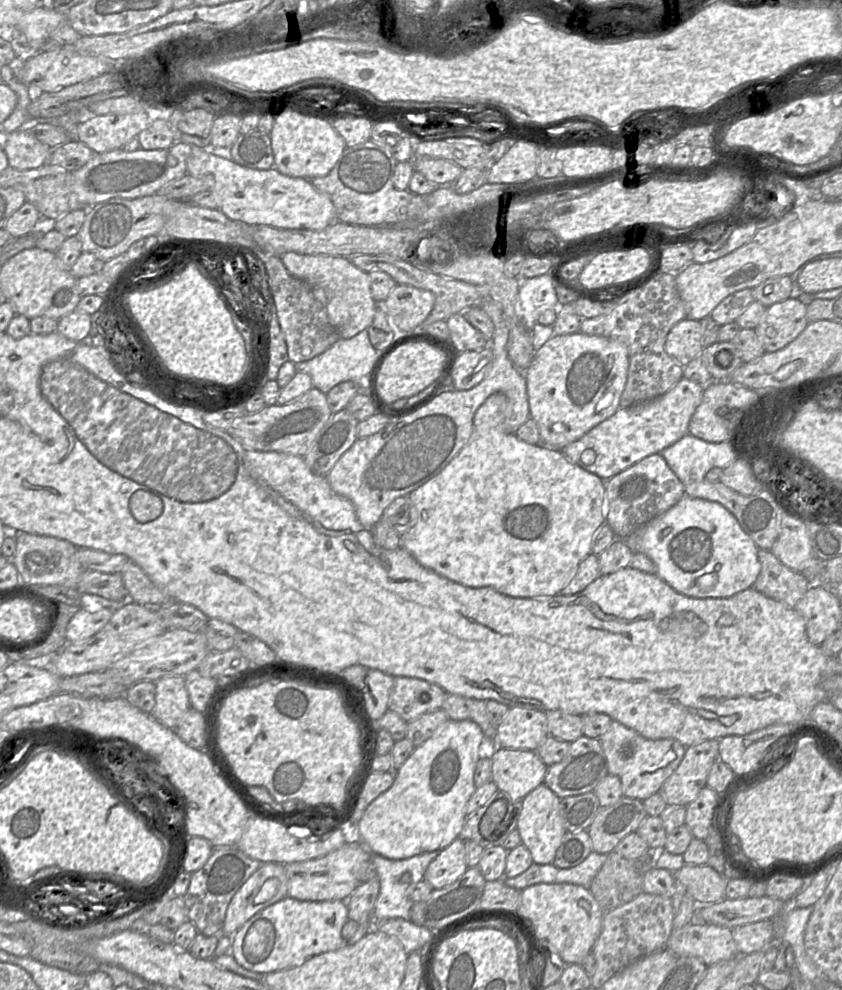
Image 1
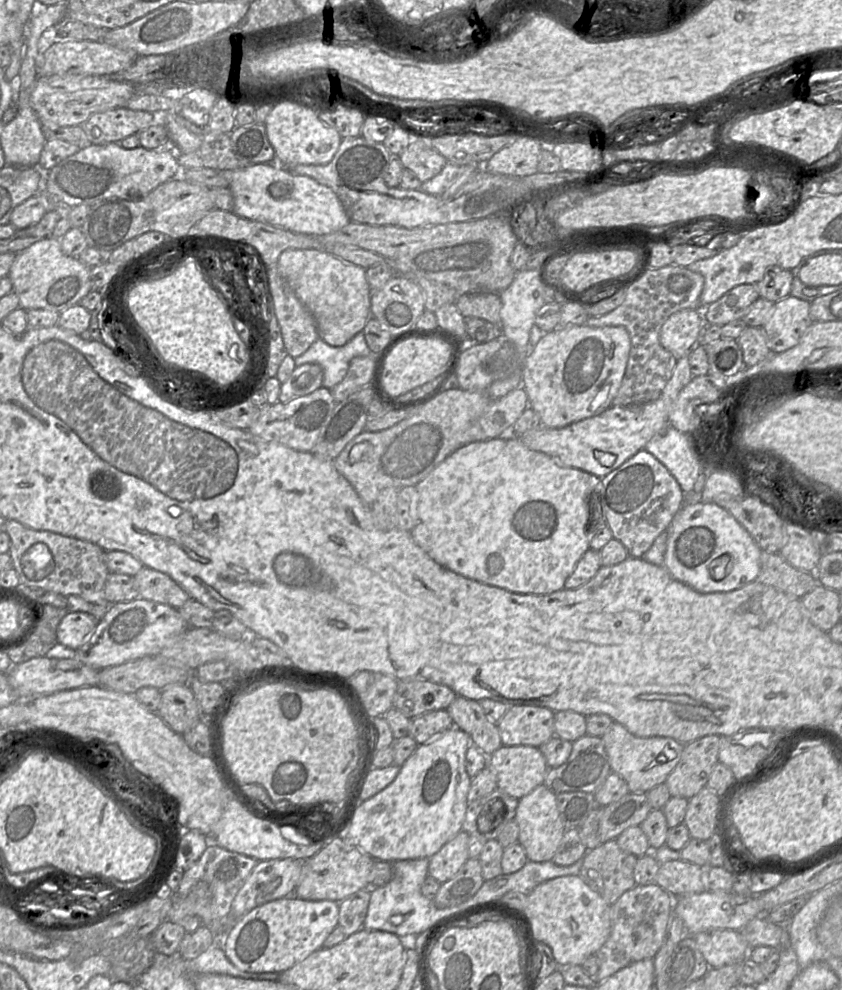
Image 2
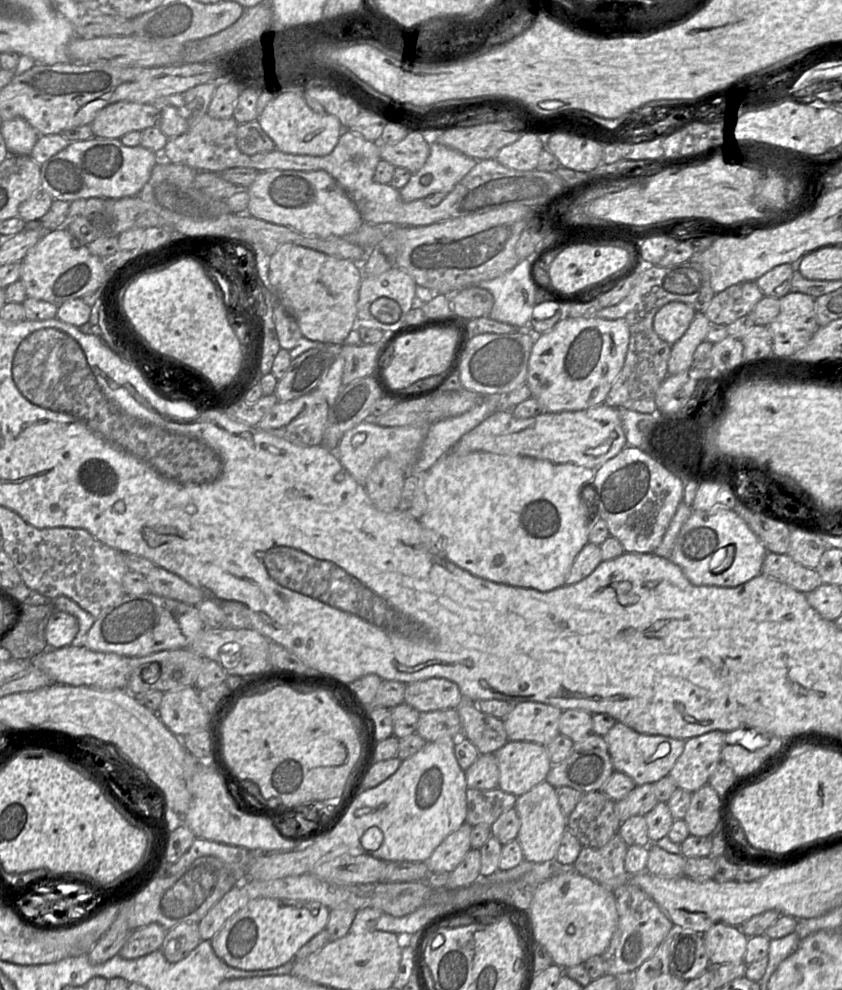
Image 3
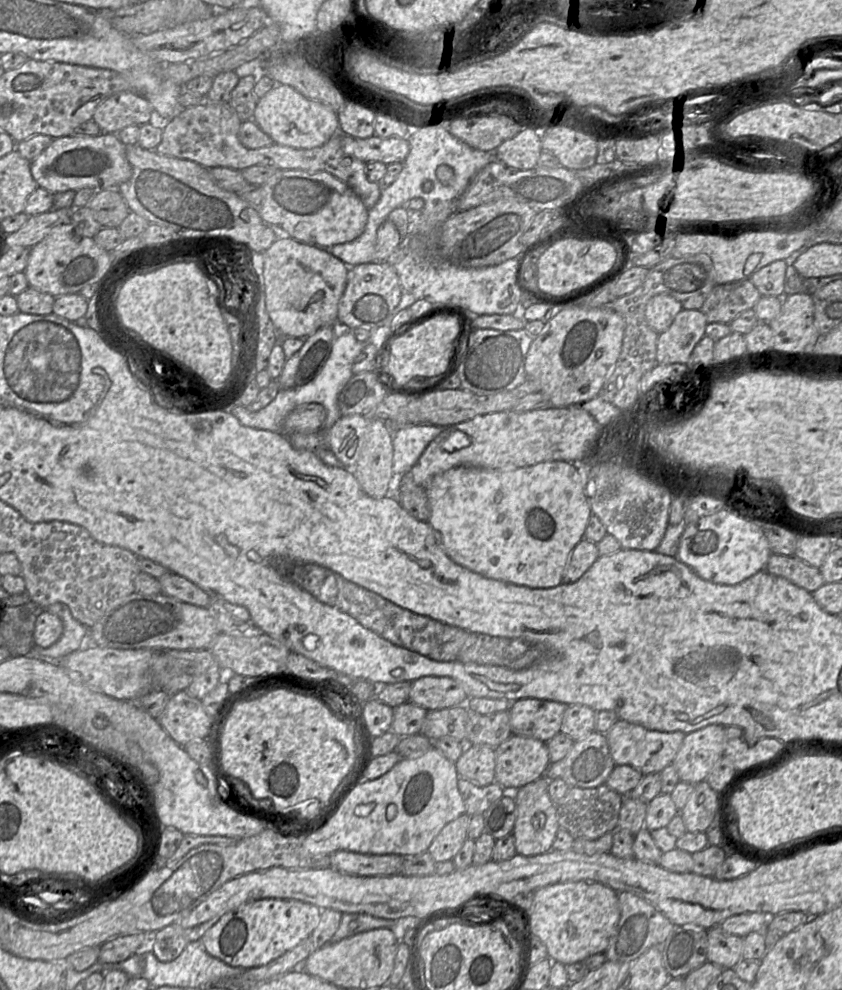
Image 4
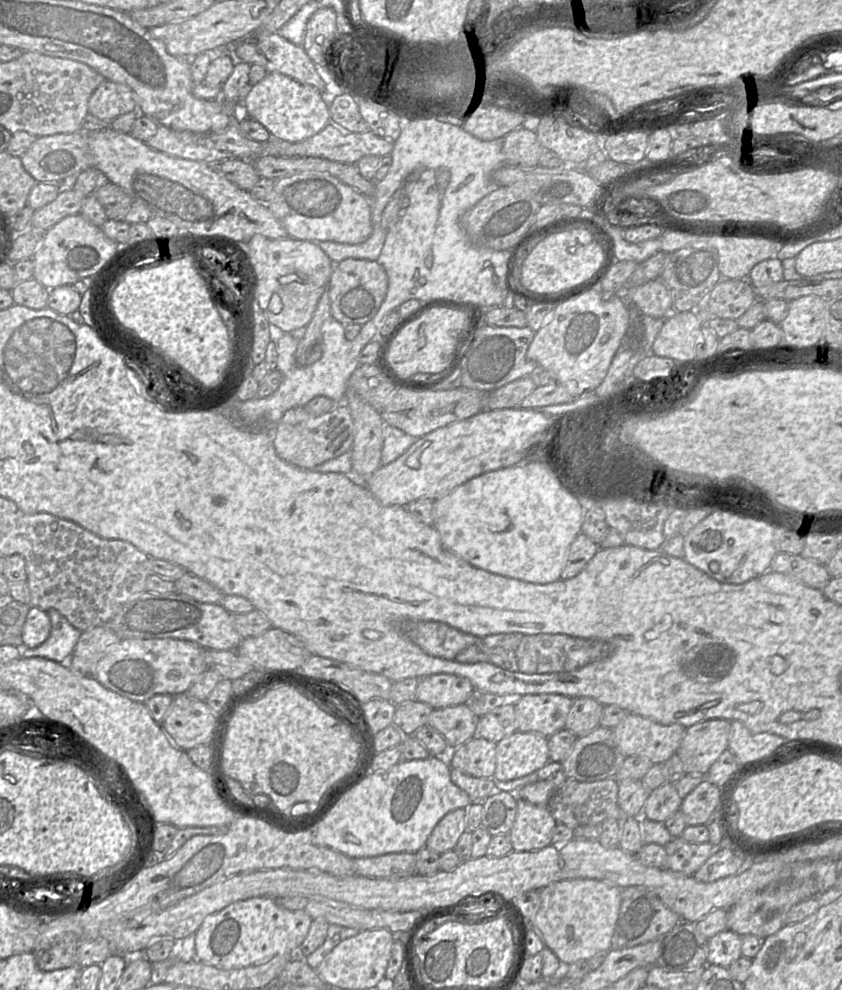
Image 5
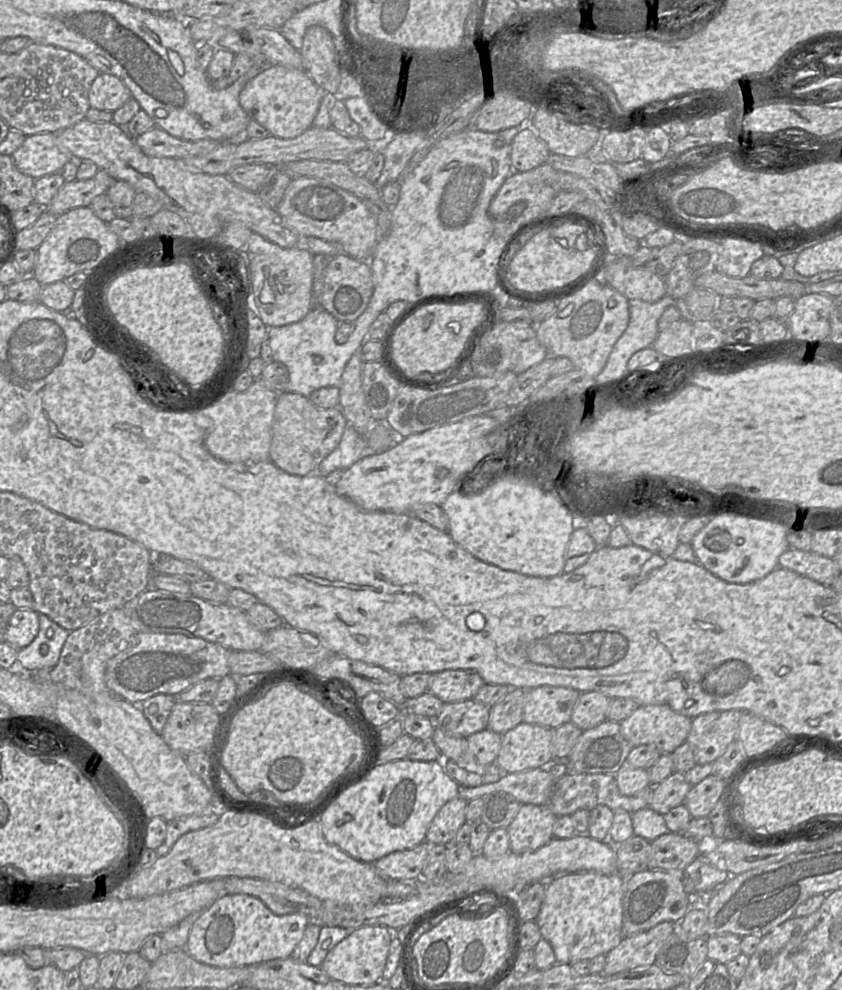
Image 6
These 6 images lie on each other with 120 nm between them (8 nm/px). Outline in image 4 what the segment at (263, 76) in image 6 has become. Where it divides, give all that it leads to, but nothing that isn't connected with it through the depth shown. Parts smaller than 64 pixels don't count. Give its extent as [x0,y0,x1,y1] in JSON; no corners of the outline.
[253,84,341,149]

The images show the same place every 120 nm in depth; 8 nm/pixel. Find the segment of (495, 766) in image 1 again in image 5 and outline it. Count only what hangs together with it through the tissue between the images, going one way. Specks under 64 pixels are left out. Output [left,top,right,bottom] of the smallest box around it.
[493,731,550,780]

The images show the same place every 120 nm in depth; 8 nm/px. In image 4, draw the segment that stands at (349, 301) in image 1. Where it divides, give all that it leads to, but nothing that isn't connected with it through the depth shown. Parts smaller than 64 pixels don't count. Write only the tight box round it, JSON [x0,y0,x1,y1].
[263,235,349,338]

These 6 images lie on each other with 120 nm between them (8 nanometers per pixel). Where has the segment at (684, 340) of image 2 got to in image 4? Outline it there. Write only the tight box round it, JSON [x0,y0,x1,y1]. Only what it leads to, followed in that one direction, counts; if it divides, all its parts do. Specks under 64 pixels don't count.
[645,294,682,334]

